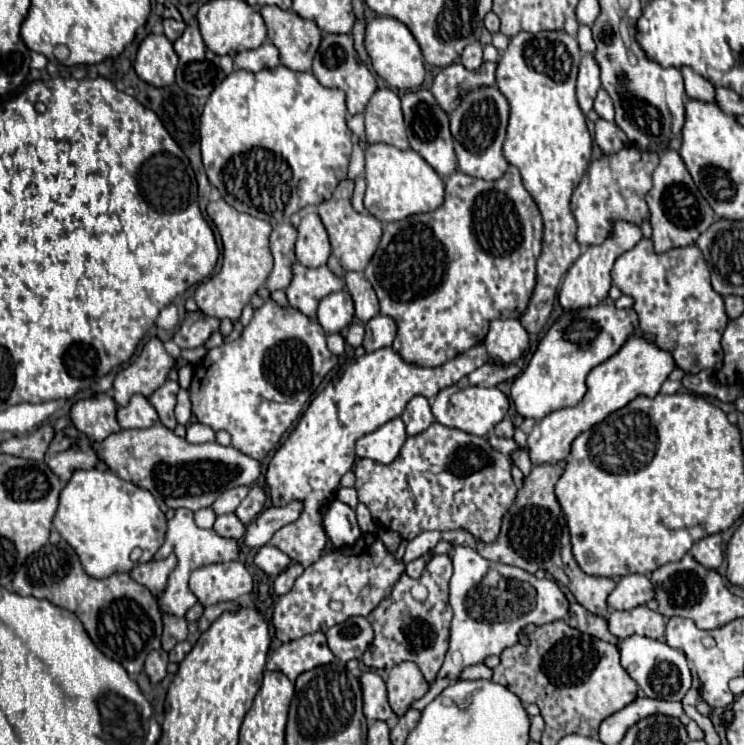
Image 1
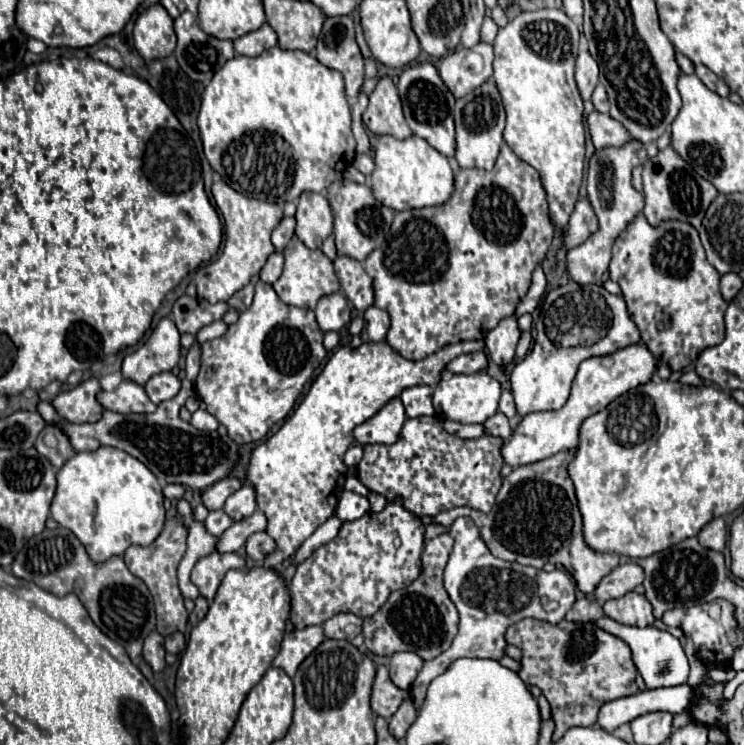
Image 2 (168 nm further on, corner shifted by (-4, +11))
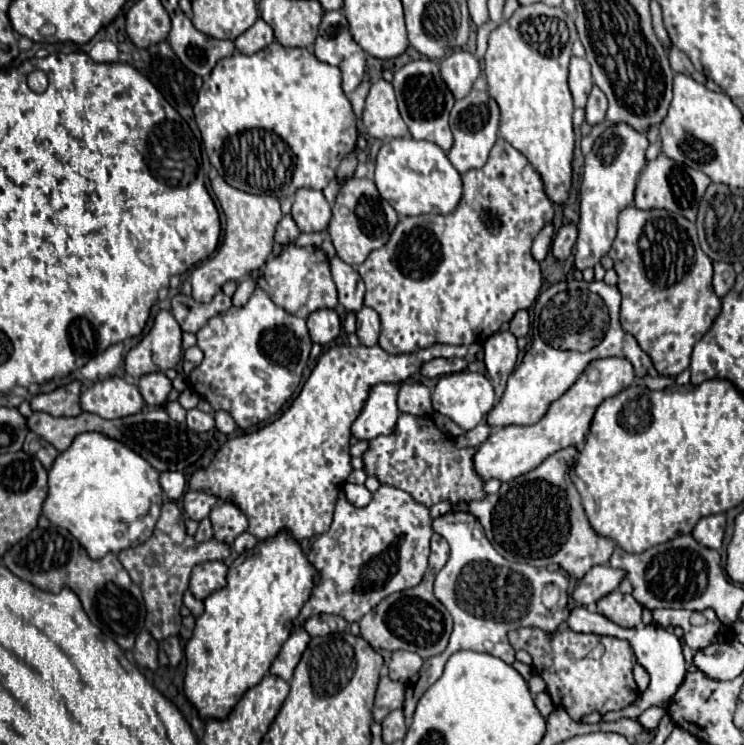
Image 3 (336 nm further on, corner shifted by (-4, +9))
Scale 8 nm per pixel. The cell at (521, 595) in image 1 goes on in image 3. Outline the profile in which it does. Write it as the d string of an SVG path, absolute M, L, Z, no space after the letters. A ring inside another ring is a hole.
M460 510L448 512L433 520L432 527L434 532L444 536L450 544L450 558L446 566L436 574L436 580L434 580L434 596L452 614L454 630L452 630L448 648L442 654L428 658L424 662L422 670L416 674L414 688L412 688L412 682L406 684L406 702L404 702L406 724L412 722L412 714L418 700L442 676L444 664L454 652L458 650L484 652L504 660L506 664L512 664L514 648L508 642L510 630L534 626L534 628L552 632L558 628L558 624L566 622L570 614L568 594L566 594L568 578L560 572L550 572L548 568L518 564L500 556L494 550L494 546L488 542L482 530L482 524L470 512L460 512ZM546 584L556 584L560 588L560 600L552 608L546 608L540 600L540 594Z

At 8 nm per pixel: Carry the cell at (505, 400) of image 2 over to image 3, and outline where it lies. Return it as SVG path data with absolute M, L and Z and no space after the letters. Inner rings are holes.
M496 332L486 340L484 364L498 398L506 388L506 380L514 370L516 360L518 360L518 346L516 346L516 338L510 332Z

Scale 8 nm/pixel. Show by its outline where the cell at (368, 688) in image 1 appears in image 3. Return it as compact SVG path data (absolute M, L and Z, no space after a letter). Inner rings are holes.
M386 674L380 678L374 702L374 720L382 722L392 710L402 708L404 704L404 684L390 680Z

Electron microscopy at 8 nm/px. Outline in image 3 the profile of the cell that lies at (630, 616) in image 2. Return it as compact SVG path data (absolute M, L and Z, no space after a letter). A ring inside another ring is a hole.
M618 590L606 594L596 602L598 612L622 628L642 626L642 606L632 594L622 594Z

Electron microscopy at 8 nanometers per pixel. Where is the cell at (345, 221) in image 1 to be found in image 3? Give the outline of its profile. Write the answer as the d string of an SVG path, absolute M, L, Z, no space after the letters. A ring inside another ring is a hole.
M350 178L340 194L334 200L332 206L332 220L328 226L332 244L336 248L336 254L350 266L358 266L366 260L366 254L370 254L370 250L382 248L388 238L390 232L394 230L394 226L398 224L398 214L396 210L378 194L376 184L368 178Z

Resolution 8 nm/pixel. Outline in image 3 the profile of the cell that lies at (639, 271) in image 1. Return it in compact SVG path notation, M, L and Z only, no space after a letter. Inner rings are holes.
M628 206L618 216L618 234L608 252L618 274L618 290L622 292L620 322L622 330L632 334L640 348L652 358L660 376L678 376L690 366L694 344L710 330L720 310L720 298L712 290L712 260L706 258L698 244L696 226L682 214L668 210L640 210Z

